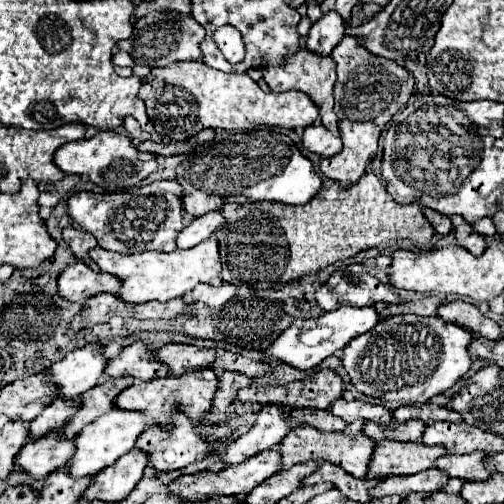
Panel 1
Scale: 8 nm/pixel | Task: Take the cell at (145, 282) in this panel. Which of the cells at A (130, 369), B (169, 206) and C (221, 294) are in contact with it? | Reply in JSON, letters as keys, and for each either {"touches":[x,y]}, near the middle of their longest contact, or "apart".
{"A":"apart","B":{"touches":[136,253]},"C":{"touches":[207,284]}}

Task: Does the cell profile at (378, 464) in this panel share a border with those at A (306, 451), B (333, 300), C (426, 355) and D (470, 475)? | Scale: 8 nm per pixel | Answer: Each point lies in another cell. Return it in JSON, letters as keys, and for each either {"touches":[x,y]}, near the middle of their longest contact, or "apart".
{"A":{"touches":[369,460]},"B":"apart","C":"apart","D":{"touches":[437,458]}}

